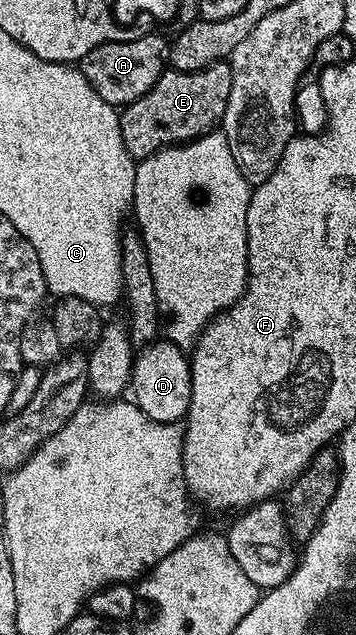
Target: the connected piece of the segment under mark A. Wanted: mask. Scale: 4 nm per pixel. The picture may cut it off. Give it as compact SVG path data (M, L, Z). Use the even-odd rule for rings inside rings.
M147 33L136 35L132 41L110 41L101 43L89 51L81 62L81 68L85 79L105 99L105 103L116 107L122 107L141 99L157 83L157 79L163 74L169 65L169 41L159 33Z

